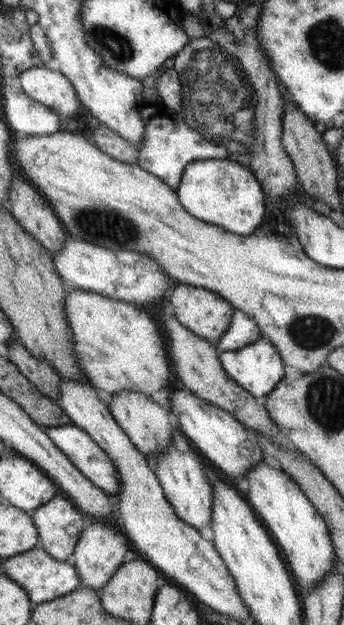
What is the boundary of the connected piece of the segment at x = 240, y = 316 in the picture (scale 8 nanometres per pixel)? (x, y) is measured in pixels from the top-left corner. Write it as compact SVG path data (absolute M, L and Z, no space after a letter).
M241 310L234 311L231 326L218 341L218 345L225 351L236 351L256 343L260 339L261 330L257 321L248 313Z

